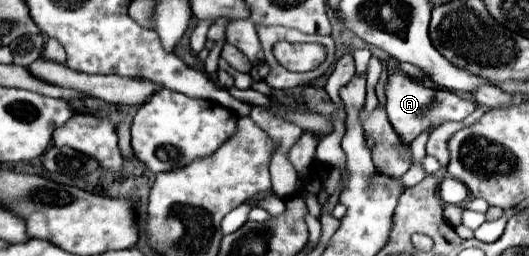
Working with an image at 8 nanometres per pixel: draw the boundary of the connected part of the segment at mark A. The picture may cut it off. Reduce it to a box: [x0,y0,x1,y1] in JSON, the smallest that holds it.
[385,73,477,143]

